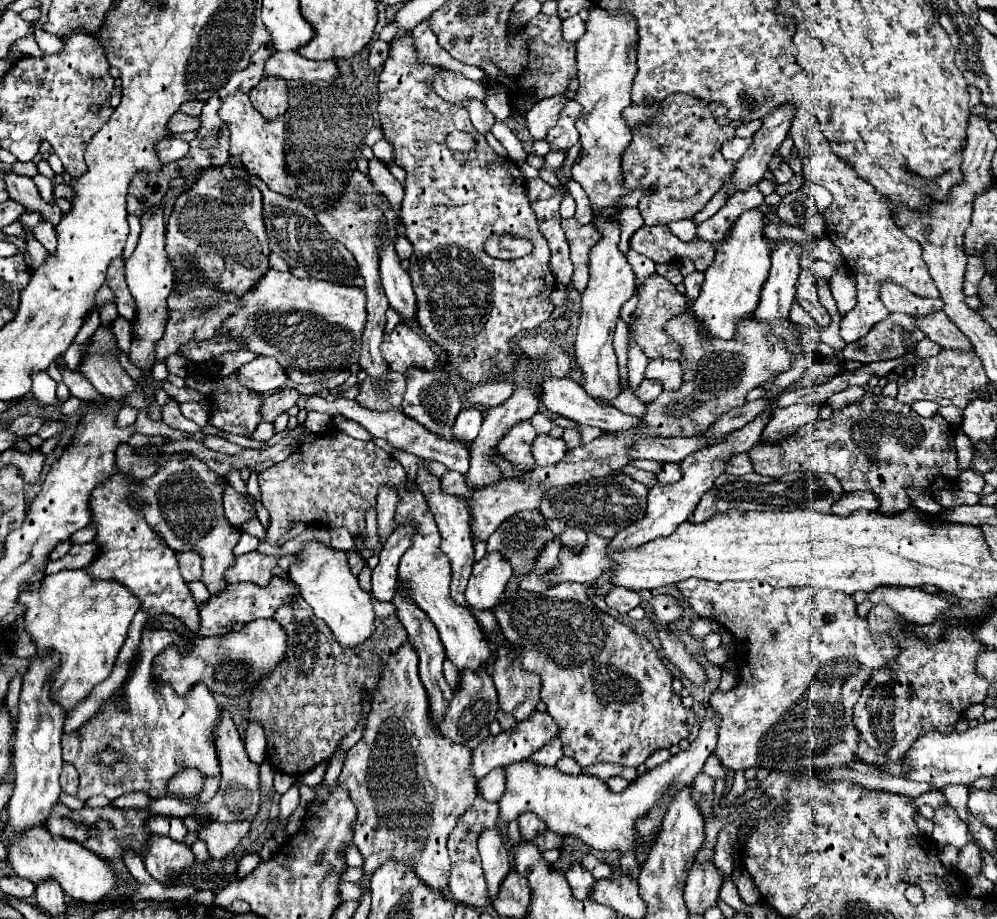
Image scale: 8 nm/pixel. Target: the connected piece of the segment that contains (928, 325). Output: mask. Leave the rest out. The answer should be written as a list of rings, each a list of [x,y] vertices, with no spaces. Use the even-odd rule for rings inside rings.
[[[936,312],[932,316],[918,318],[918,328],[930,340],[934,340],[942,348],[958,348],[962,352],[974,350],[974,346],[970,344],[970,340],[966,340],[966,336],[962,336],[962,332],[958,330],[958,326],[944,312]]]

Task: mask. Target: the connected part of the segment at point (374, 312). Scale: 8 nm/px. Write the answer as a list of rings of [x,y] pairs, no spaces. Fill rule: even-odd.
[[[358,170],[348,178],[346,182],[346,190],[344,190],[344,196],[340,202],[336,202],[332,208],[326,208],[326,210],[318,210],[318,222],[330,232],[330,236],[334,240],[338,240],[340,244],[344,244],[356,258],[358,262],[358,268],[360,268],[360,274],[364,278],[364,290],[366,290],[366,310],[368,310],[368,324],[364,328],[364,336],[362,336],[362,354],[360,354],[360,360],[358,364],[368,372],[368,376],[382,376],[382,374],[388,374],[390,368],[388,364],[382,360],[380,356],[380,342],[382,342],[382,334],[384,334],[384,326],[386,326],[386,310],[390,308],[388,306],[388,300],[386,300],[386,294],[384,294],[384,288],[380,284],[380,272],[378,272],[378,240],[376,240],[376,228],[378,228],[378,220],[386,220],[390,224],[390,236],[392,240],[396,240],[396,214],[390,206],[390,202],[378,194],[368,176],[366,174],[360,174]]]

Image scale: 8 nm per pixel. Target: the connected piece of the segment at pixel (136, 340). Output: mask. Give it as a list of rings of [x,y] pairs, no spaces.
[[[154,206],[152,210],[142,214],[142,234],[138,240],[138,246],[134,250],[134,254],[126,260],[126,284],[128,290],[136,302],[136,318],[132,322],[132,344],[128,350],[128,360],[140,368],[142,372],[142,380],[136,380],[138,386],[150,384],[152,378],[152,366],[156,362],[154,356],[154,348],[158,344],[158,340],[162,340],[164,330],[166,330],[166,320],[168,320],[168,296],[174,290],[174,282],[172,282],[172,266],[168,262],[166,250],[164,250],[164,212],[160,206]]]

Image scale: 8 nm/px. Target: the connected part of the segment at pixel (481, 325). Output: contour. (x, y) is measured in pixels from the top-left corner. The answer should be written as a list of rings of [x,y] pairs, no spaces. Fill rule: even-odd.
[[[408,32],[406,36],[394,40],[390,44],[390,56],[388,60],[384,62],[384,68],[380,72],[380,82],[378,82],[378,90],[380,90],[380,104],[378,104],[378,112],[380,112],[380,122],[382,122],[382,130],[384,130],[384,136],[386,140],[392,142],[394,146],[394,158],[396,158],[396,164],[402,166],[406,170],[406,182],[404,182],[404,200],[402,200],[402,210],[400,210],[400,216],[402,216],[402,222],[406,224],[406,238],[412,242],[414,246],[414,254],[410,256],[410,278],[412,278],[412,286],[414,286],[414,292],[416,292],[416,302],[418,302],[418,322],[420,326],[424,328],[424,332],[442,348],[446,350],[448,354],[448,362],[458,370],[458,374],[470,382],[470,384],[478,384],[482,380],[488,380],[488,378],[494,378],[494,376],[502,376],[502,374],[508,374],[514,370],[514,364],[518,360],[518,354],[512,352],[514,348],[514,338],[516,334],[524,334],[524,332],[530,332],[534,330],[536,326],[540,326],[544,320],[548,320],[548,316],[552,314],[554,310],[554,304],[550,300],[550,292],[554,290],[556,286],[556,280],[552,276],[552,270],[550,270],[550,252],[548,252],[548,244],[542,236],[542,232],[538,230],[538,220],[530,208],[530,200],[524,192],[524,176],[522,172],[518,170],[518,166],[512,162],[512,160],[506,160],[506,158],[500,158],[486,142],[486,138],[478,132],[474,132],[474,126],[470,124],[470,116],[466,112],[466,108],[462,106],[454,106],[446,100],[442,100],[434,88],[432,88],[432,82],[434,82],[434,72],[438,72],[438,68],[442,66],[432,66],[432,64],[426,64],[426,62],[420,62],[418,60],[418,52],[414,48],[414,38],[412,38],[412,32]],[[452,130],[464,130],[468,134],[472,134],[472,138],[476,140],[476,148],[472,148],[470,152],[454,152],[446,146],[446,136],[452,132]],[[500,232],[508,232],[508,234],[518,234],[518,236],[524,236],[524,238],[530,238],[534,242],[534,252],[530,256],[524,256],[520,260],[496,260],[496,258],[490,258],[486,252],[484,252],[484,240],[492,234],[500,234]]]

